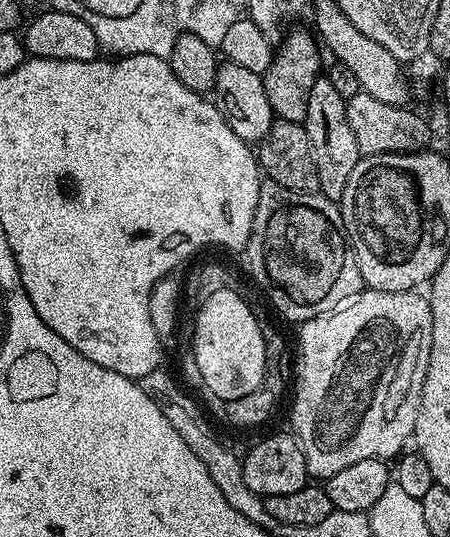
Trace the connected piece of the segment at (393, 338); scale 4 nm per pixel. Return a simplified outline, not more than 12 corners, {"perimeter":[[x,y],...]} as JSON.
{"perimeter":[[419,292],[299,330],[293,433],[315,480],[412,441],[433,348]]}

